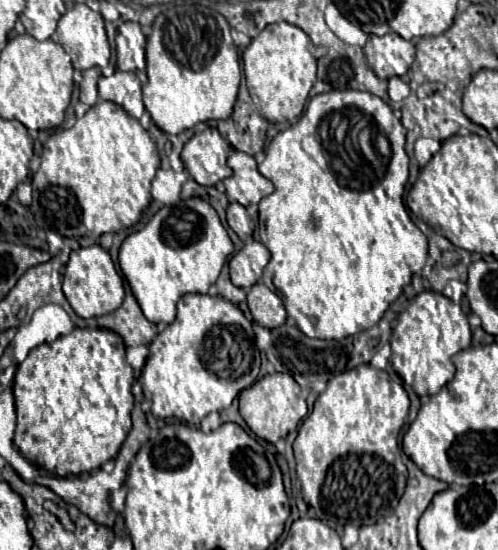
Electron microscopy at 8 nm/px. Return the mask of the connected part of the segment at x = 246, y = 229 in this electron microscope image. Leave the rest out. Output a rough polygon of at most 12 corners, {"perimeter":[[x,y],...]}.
{"perimeter":[[231,203],[227,225],[249,241],[253,223],[243,205]]}

